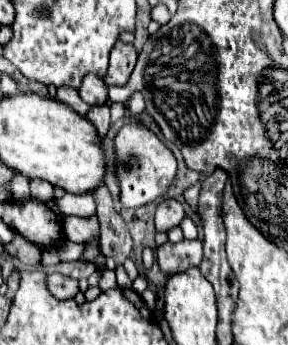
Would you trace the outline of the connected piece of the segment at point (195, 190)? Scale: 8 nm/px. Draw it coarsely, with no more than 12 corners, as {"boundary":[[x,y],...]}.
{"boundary":[[201,184],[187,188],[183,194],[187,203],[195,211],[198,208]]}

